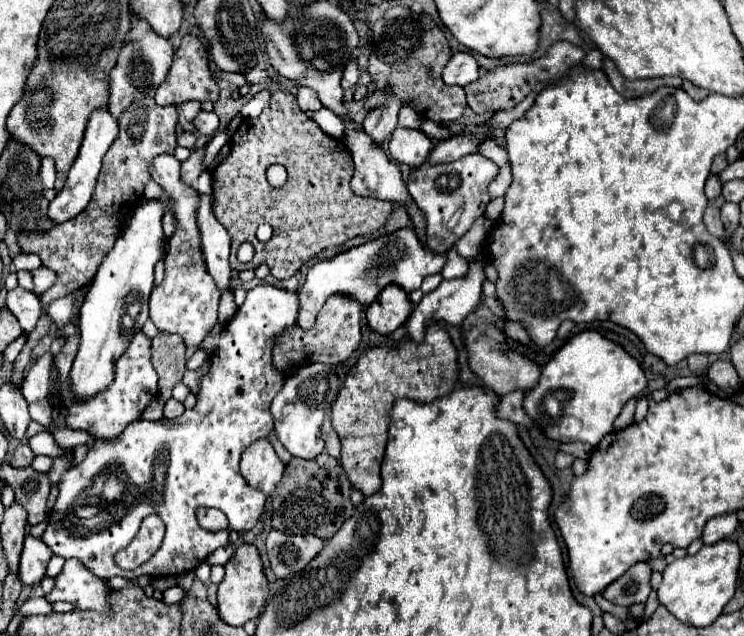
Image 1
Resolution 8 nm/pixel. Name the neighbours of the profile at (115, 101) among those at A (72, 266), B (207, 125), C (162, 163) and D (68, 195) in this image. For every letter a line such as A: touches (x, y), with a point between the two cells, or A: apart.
A: touches (133, 103)
B: apart
C: apart
D: touches (111, 113)

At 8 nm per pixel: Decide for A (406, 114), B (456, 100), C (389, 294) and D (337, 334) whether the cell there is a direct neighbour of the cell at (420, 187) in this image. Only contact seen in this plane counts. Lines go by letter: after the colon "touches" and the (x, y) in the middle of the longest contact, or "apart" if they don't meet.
A: apart
B: apart
C: apart
D: apart

